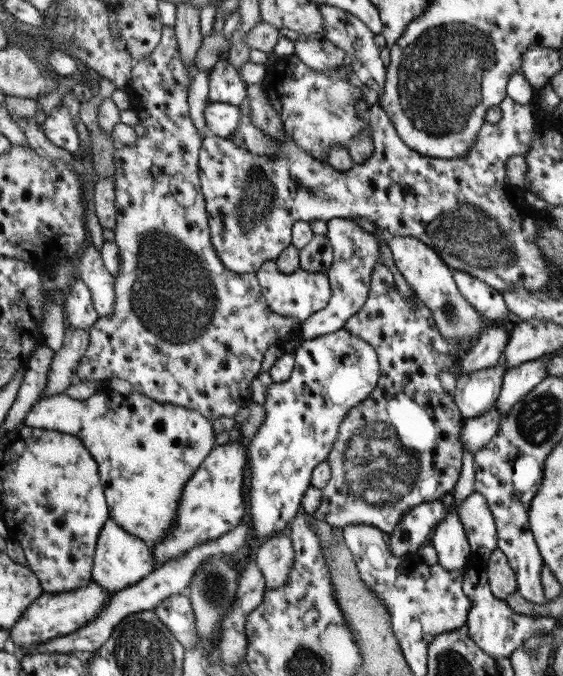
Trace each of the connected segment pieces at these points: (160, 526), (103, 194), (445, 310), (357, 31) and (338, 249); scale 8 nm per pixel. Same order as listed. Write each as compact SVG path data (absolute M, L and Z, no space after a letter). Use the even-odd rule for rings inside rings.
M108 388L97 391L85 400L73 400L59 392L37 399L24 416L22 424L75 436L98 467L100 485L110 518L149 547L163 540L166 532L174 526L183 485L215 447L211 421L205 420L199 412L179 405L159 404L135 391L124 395Z
M114 175L95 177L93 202L99 226L112 231L115 227Z
M376 228L376 232L380 238L389 247L394 265L403 276L404 281L411 287L414 292L414 296L423 303L423 306L427 308L430 312L431 318L434 320L437 332L443 338L458 338L458 340L463 340L467 346L465 349L472 344L480 334L484 323L482 322L482 316L473 308L460 294L457 290L456 284L452 279L451 269L429 248L425 246L422 242L419 242L416 238L412 236L393 236L389 234L384 228Z
M321 5L317 7L324 24L323 39L340 48L345 54L357 59L369 71L376 83L379 100L385 81L386 67L381 62L379 49L373 42L374 34L349 12Z
M347 219L327 221L326 237L332 246L332 263L324 272L330 286L330 297L320 311L314 312L299 324L297 333L301 340L309 340L341 329L345 321L363 306L369 290L371 271L380 257L378 238L374 233L367 232Z

